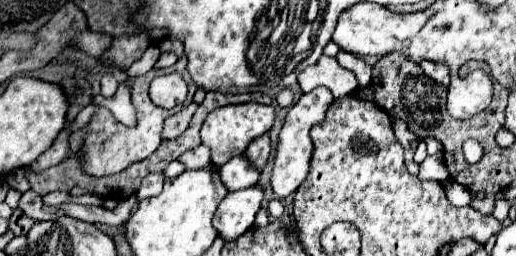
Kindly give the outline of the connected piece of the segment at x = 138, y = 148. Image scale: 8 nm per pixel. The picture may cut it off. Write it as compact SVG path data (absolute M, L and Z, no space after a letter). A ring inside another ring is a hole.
M184 54L178 61L166 71L160 71L160 69L152 69L150 73L142 75L142 77L134 77L134 79L128 79L128 83L132 85L132 105L136 107L136 113L138 113L138 125L134 129L118 123L116 119L112 119L112 113L104 107L98 107L86 127L86 135L82 139L82 145L80 145L80 155L82 155L82 171L86 175L92 175L92 177L106 177L106 175L114 175L114 173L120 173L122 169L126 169L128 165L132 163L138 163L138 161L144 161L148 159L156 149L158 145L162 143L160 139L160 131L162 131L162 125L164 121L178 113L182 108L187 107L193 102L194 94L197 91L197 86L192 80L187 70L187 57ZM177 72L182 77L188 86L188 95L185 101L166 111L166 109L160 109L156 105L152 105L150 97L148 97L148 85L150 81L156 77L156 75L162 75L162 73Z

